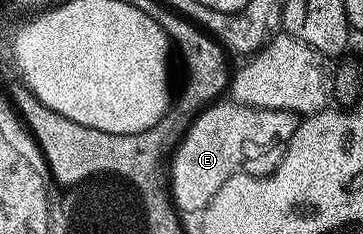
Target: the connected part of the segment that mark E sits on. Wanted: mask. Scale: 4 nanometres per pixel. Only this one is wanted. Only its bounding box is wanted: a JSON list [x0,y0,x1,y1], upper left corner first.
[170,101,301,212]

